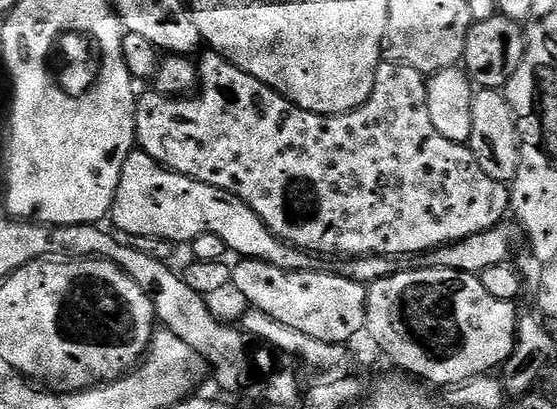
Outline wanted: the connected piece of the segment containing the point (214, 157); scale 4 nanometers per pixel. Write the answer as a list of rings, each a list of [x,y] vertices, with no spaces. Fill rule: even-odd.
[[[209,49],[206,50],[206,55],[199,59],[197,66],[197,75],[200,79],[199,90],[196,93],[190,94],[188,97],[166,97],[156,89],[150,89],[149,92],[138,94],[137,108],[135,109],[135,129],[137,130],[137,138],[135,140],[136,146],[140,150],[146,151],[154,161],[161,163],[169,171],[174,171],[180,175],[191,177],[195,181],[203,181],[207,185],[215,185],[219,189],[223,189],[227,193],[231,193],[235,197],[239,197],[245,204],[256,213],[258,217],[267,225],[267,229],[271,229],[271,233],[275,237],[279,237],[284,243],[291,244],[292,247],[298,247],[303,252],[308,253],[310,256],[316,255],[341,255],[340,257],[356,257],[359,255],[392,255],[394,257],[420,257],[427,251],[434,251],[437,247],[445,247],[449,243],[458,243],[467,237],[471,237],[475,233],[483,233],[487,229],[498,226],[502,222],[501,219],[510,210],[511,204],[509,202],[510,188],[506,184],[495,181],[495,177],[487,177],[487,173],[483,173],[483,168],[479,165],[479,161],[475,161],[475,153],[472,149],[464,143],[456,143],[455,141],[447,141],[447,137],[443,137],[443,133],[439,133],[439,129],[435,129],[435,124],[431,122],[431,113],[427,109],[427,89],[429,84],[426,76],[419,73],[419,69],[411,69],[411,65],[403,65],[402,63],[391,63],[382,61],[377,67],[375,73],[375,85],[371,89],[371,97],[367,97],[367,101],[363,105],[359,105],[359,109],[348,111],[342,115],[320,115],[319,113],[311,113],[307,109],[299,109],[291,101],[284,99],[281,94],[275,89],[271,89],[267,85],[263,85],[263,81],[259,81],[255,77],[251,77],[247,73],[243,73],[243,69],[239,69],[234,63],[227,62],[216,51]]]

